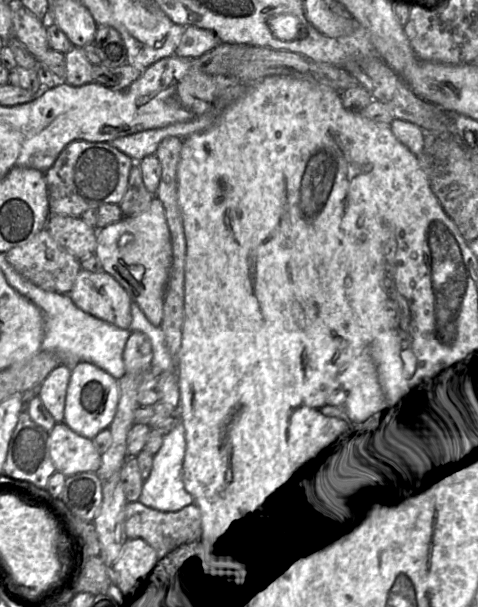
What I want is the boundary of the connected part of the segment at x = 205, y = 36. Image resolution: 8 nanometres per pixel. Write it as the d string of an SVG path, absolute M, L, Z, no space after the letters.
M189 25L185 26L174 54L182 58L196 58L210 52L219 43L213 31Z

